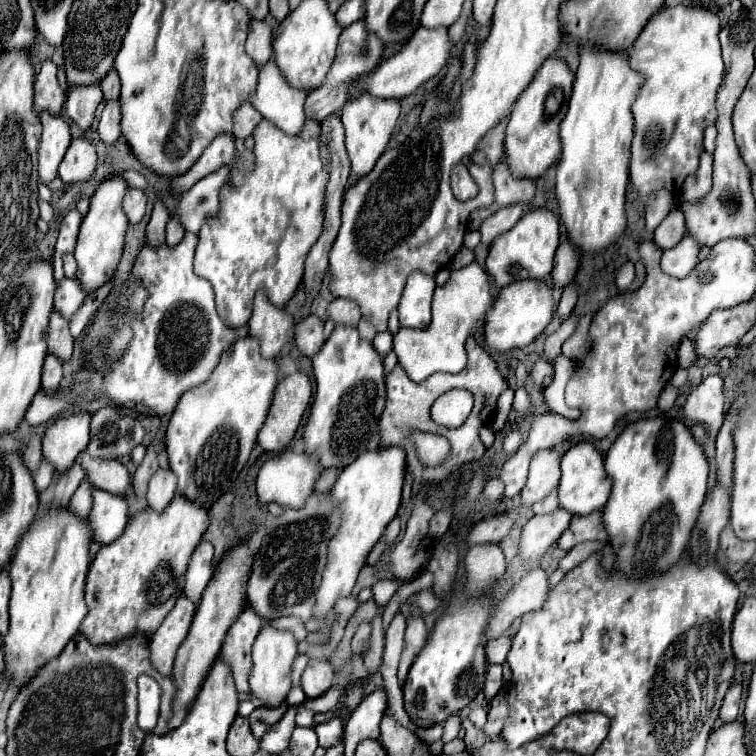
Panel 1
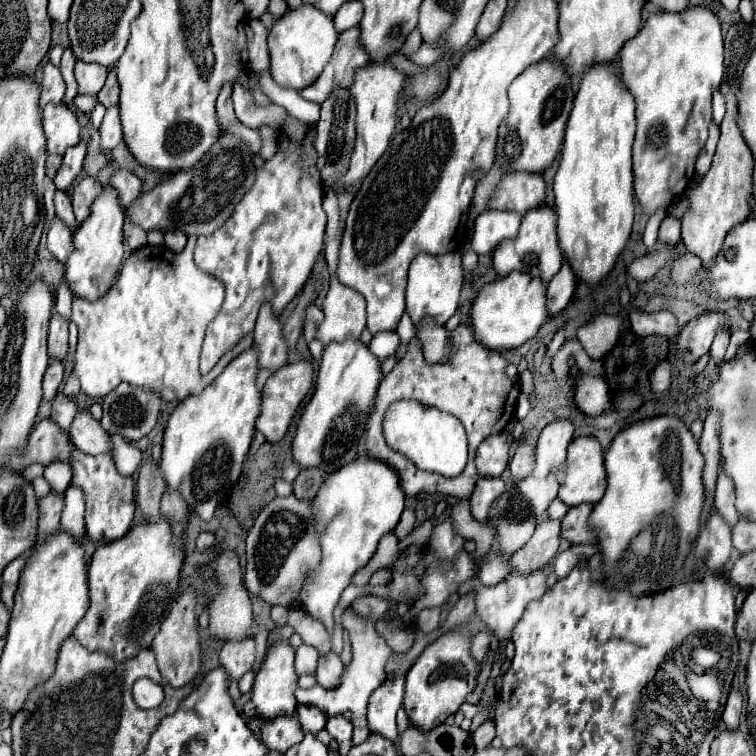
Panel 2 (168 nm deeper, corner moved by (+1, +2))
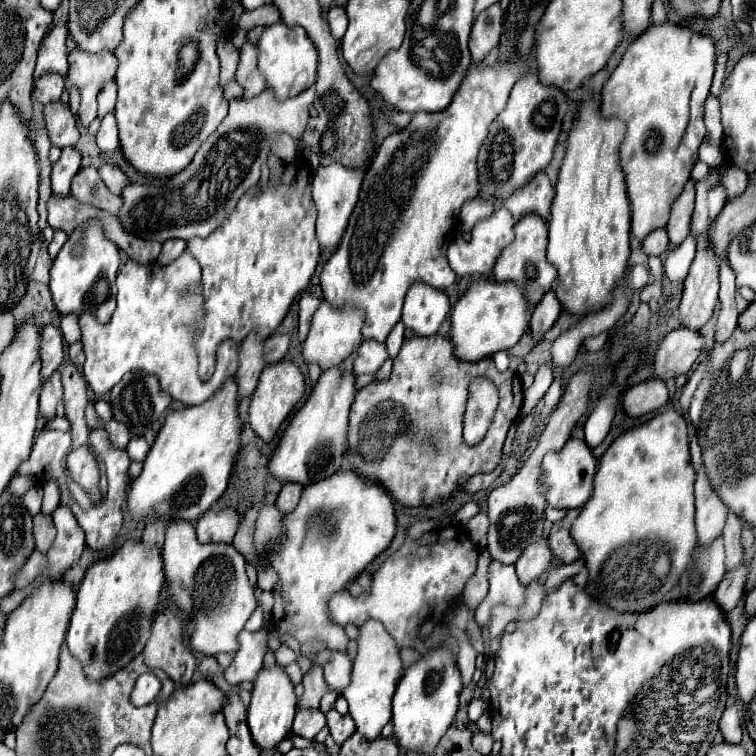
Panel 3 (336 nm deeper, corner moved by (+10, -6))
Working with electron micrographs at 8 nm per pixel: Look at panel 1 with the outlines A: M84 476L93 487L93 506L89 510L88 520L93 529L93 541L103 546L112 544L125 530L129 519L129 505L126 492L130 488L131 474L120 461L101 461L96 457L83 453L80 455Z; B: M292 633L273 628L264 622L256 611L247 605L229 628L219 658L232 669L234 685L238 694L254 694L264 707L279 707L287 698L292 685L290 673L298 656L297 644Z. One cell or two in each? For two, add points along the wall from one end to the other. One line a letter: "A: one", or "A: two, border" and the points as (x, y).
A: two, border (93, 488), (110, 493), (126, 497)
B: two, border (264, 622), (254, 638), (250, 649), (252, 667), (249, 673), (248, 685), (251, 692)

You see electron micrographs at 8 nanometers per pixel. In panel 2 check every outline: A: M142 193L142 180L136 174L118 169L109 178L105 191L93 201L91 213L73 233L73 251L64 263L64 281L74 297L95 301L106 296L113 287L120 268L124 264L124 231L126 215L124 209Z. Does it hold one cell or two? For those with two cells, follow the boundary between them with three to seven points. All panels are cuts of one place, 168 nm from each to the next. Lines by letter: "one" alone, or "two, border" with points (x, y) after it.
A: two, border (107, 185), (110, 185), (116, 191), (118, 201), (124, 208)

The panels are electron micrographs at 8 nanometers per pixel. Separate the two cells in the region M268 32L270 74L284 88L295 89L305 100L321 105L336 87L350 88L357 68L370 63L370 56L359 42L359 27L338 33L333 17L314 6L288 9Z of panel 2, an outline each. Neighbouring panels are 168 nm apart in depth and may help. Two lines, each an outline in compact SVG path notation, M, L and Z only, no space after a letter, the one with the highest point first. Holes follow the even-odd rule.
M300 6L288 9L285 15L276 19L268 32L268 52L270 54L270 74L273 80L284 88L302 90L322 74L339 37L333 17L326 16L314 6Z
M359 27L339 33L333 55L322 74L314 84L299 91L301 97L321 105L334 88L350 88L357 68L370 63L369 54L359 42L359 33Z

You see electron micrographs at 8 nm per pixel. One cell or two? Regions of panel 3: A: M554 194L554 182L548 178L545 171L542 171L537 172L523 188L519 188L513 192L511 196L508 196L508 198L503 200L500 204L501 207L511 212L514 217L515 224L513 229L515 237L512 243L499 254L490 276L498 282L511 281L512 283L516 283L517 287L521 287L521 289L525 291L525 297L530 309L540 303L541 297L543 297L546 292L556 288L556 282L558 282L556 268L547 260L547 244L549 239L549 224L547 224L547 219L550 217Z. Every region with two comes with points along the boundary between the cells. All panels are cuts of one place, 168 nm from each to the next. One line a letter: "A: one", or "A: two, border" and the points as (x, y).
A: two, border (546, 219), (530, 212), (515, 221)

